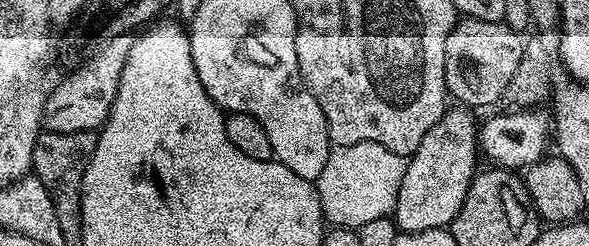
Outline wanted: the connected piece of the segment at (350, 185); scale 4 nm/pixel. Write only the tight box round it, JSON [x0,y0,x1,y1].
[315,142,406,228]

